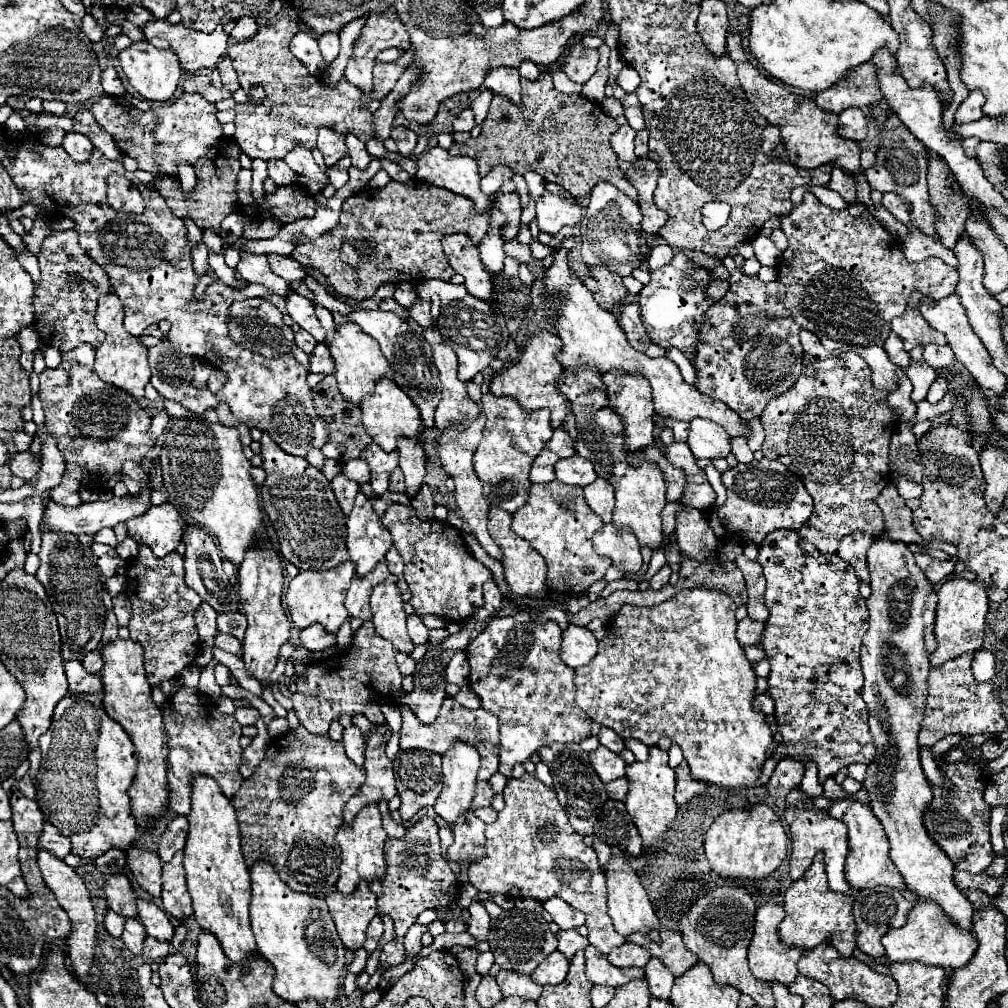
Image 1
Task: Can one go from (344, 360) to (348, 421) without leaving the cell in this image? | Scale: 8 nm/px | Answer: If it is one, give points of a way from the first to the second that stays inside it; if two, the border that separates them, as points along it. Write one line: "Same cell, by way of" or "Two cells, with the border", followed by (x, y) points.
Two cells, with the border (334, 375), (337, 379), (341, 396), (347, 402), (360, 408)

